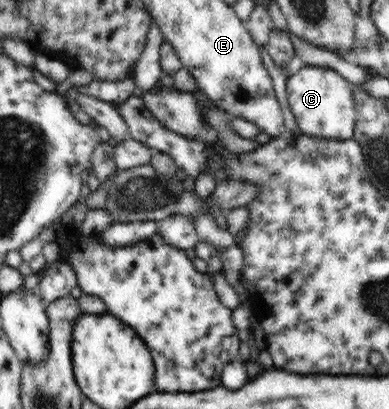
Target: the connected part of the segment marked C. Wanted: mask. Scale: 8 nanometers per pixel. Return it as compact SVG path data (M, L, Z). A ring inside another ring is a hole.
M301 65L286 82L288 104L298 123L299 133L324 140L350 140L356 125L353 85L329 67Z

